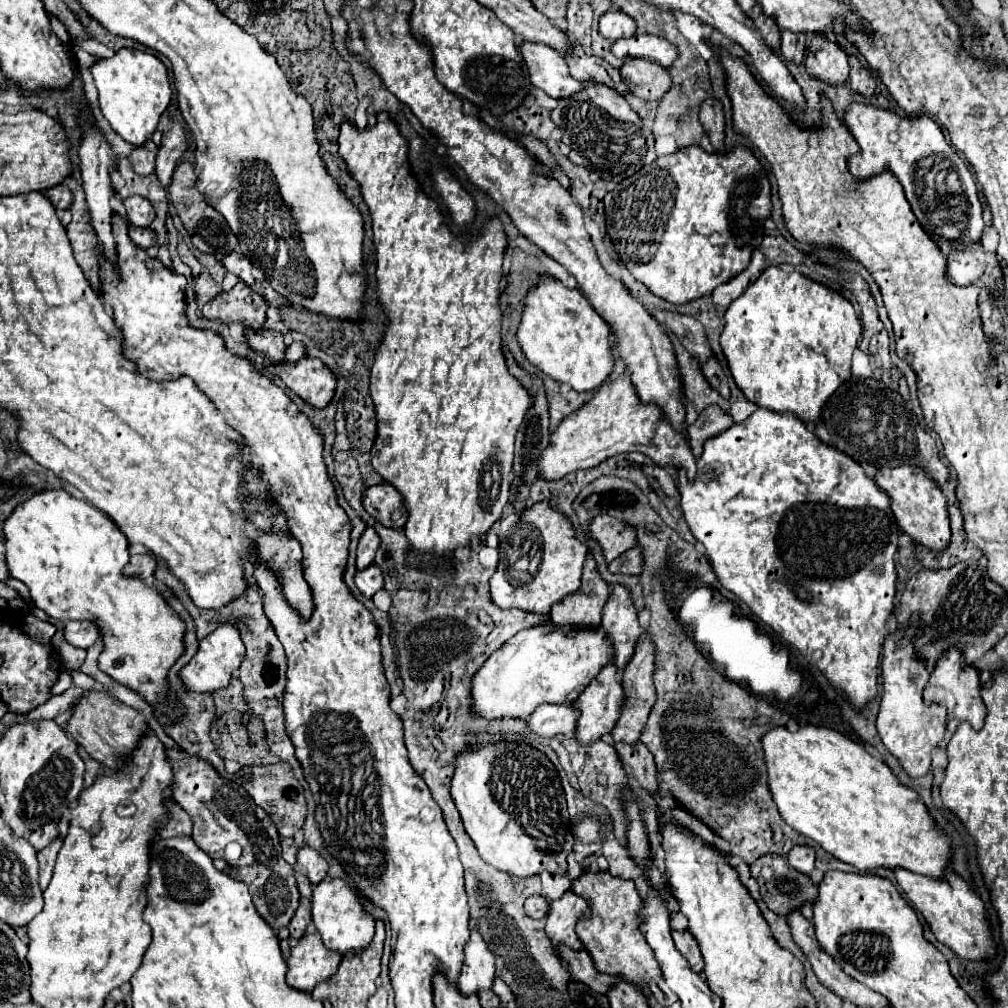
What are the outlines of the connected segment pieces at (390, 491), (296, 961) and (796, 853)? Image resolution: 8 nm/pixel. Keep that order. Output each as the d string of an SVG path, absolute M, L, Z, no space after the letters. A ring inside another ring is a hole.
M385 482L369 486L363 492L363 506L377 522L381 522L387 528L403 528L403 524L405 524L407 514L405 514L405 506L401 502L401 494ZM395 514L399 514L399 518L393 518Z
M305 934L287 960L287 984L299 992L311 992L319 982L329 980L341 964L341 954L325 948L319 934Z
M795 846L789 854L787 854L787 862L789 866L793 866L795 870L799 870L801 874L811 874L813 872L813 864L815 864L815 850L811 846Z

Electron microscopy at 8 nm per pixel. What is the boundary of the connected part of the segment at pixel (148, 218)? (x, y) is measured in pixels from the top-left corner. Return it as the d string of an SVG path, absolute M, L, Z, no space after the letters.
M131 196L131 198L125 198L123 204L127 208L127 220L133 226L149 226L153 222L155 212L153 212L153 206L149 200L145 200L141 196Z

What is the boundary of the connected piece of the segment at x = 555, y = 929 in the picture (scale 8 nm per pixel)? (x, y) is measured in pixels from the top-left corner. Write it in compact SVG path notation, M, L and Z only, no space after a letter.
M567 890L559 900L551 902L549 916L547 916L547 936L557 946L567 944L573 950L581 950L583 944L575 934L575 924L579 918L589 916L589 904L585 898L577 896L573 890Z

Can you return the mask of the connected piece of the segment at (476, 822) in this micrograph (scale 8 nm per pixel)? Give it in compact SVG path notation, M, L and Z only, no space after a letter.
M499 742L471 746L457 758L457 770L451 782L451 794L465 824L467 834L475 842L479 856L493 868L509 876L529 878L541 872L565 874L567 856L573 850L573 834L569 828L565 794L557 770L545 754L523 742Z

